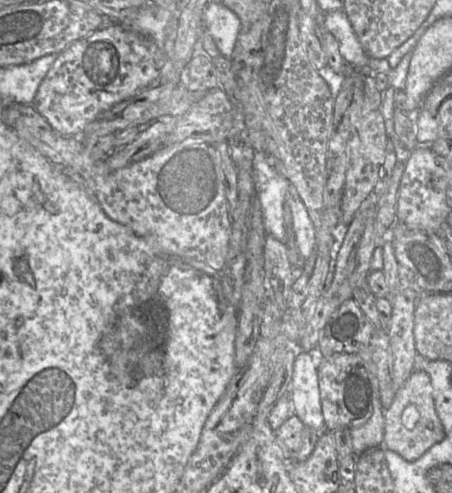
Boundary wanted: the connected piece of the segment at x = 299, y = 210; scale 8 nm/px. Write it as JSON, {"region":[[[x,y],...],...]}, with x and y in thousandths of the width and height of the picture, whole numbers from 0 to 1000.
{"region":[[[588,308],[562,310],[558,339],[588,473],[631,497],[637,485],[653,485],[666,517],[679,525],[697,497],[697,462],[655,379],[613,347]]]}

